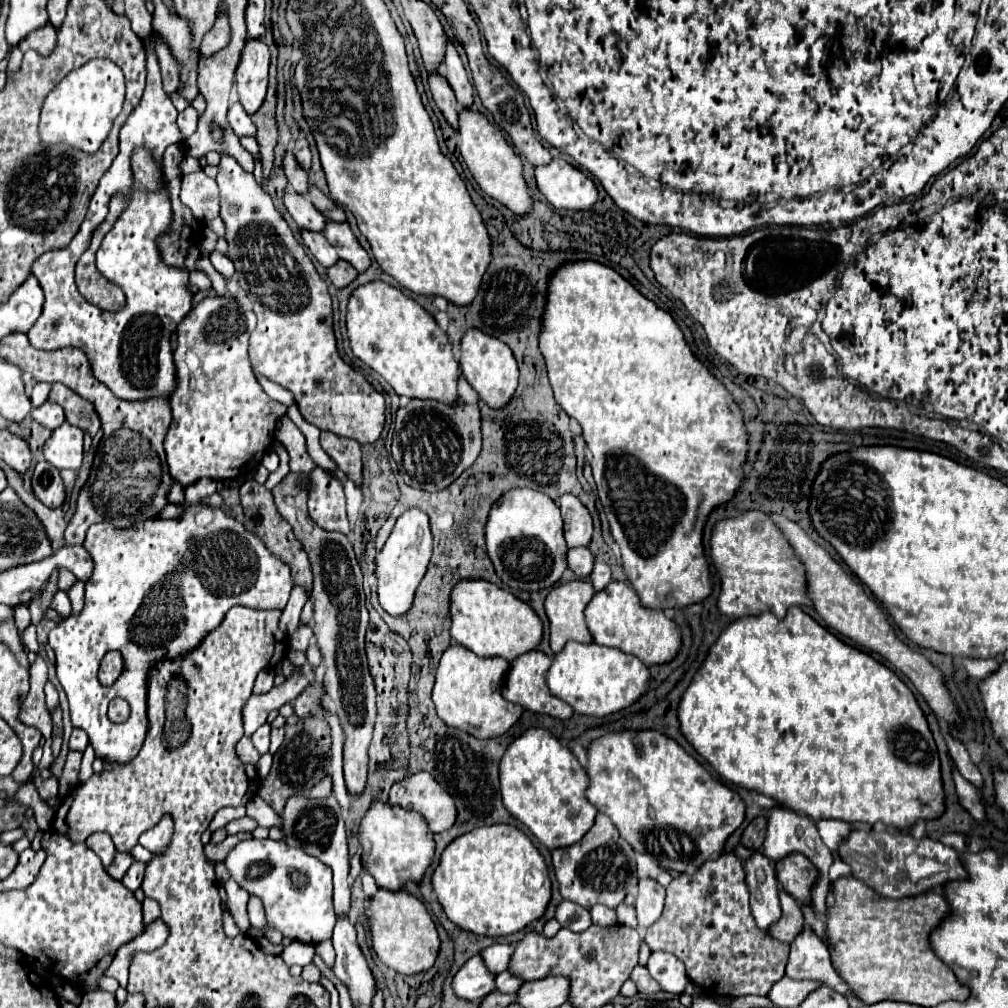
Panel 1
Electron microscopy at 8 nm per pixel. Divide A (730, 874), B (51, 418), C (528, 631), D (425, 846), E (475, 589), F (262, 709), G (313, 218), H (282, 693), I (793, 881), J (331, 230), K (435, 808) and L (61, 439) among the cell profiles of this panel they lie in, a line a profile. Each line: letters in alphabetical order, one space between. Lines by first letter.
A
B
C E
D
F H
G
I
J
K
L

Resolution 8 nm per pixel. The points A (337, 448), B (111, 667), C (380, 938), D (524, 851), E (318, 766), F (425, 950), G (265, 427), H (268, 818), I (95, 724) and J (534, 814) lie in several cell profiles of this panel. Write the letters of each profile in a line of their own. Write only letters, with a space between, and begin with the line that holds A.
A
B
C F
D
E
G
H
I
J

